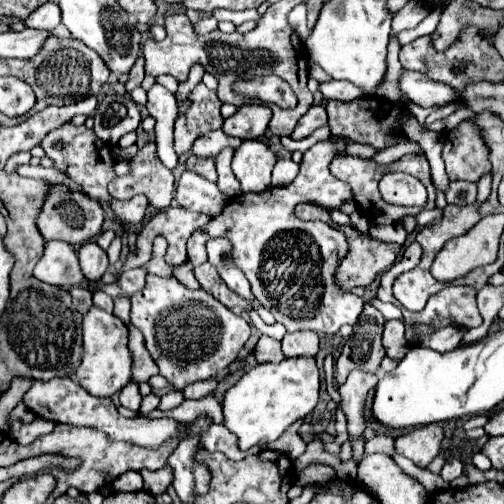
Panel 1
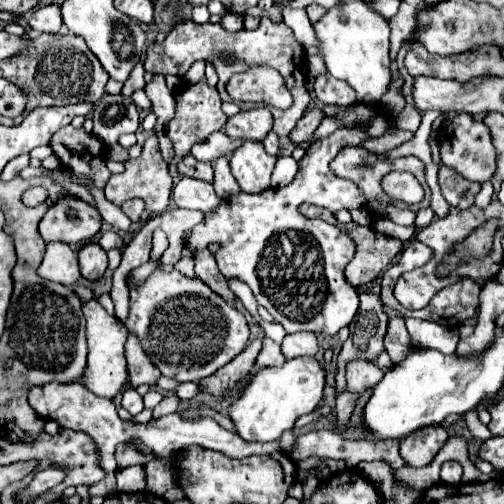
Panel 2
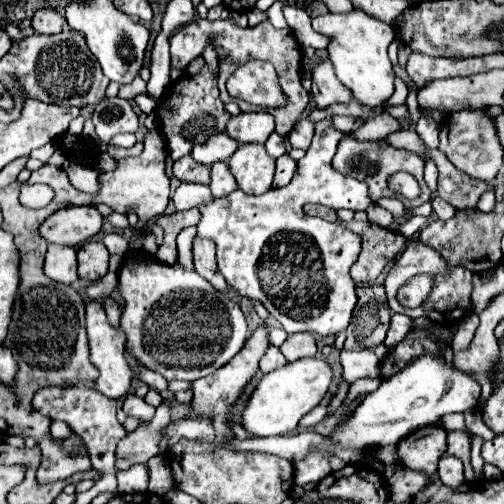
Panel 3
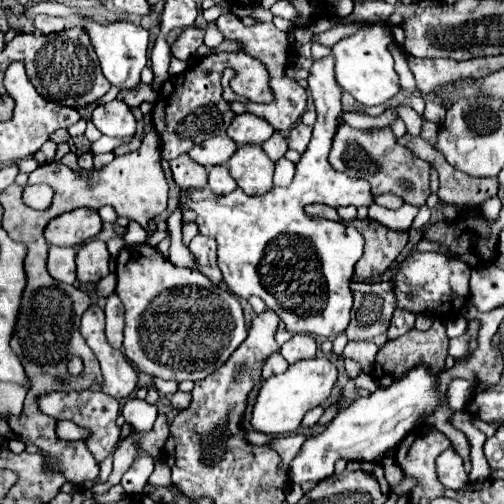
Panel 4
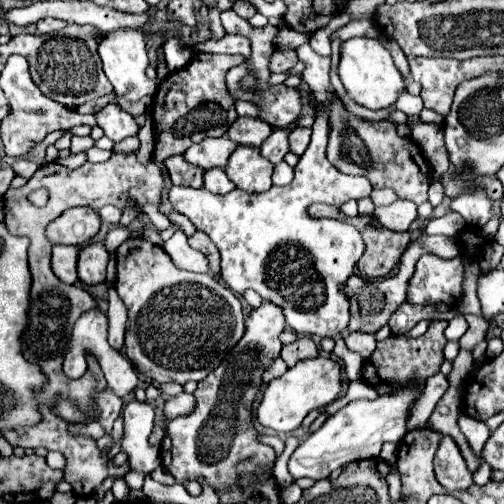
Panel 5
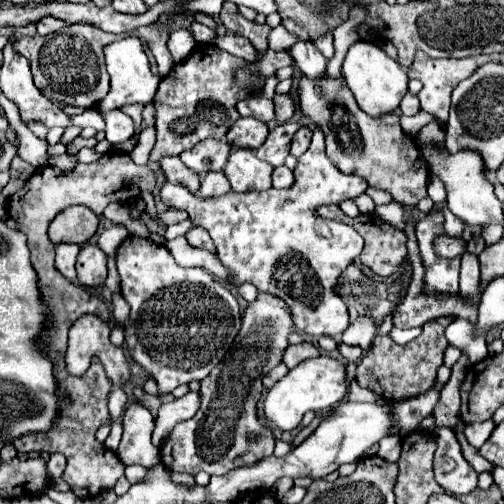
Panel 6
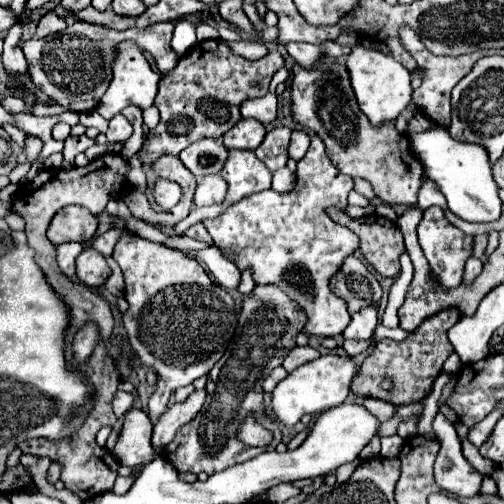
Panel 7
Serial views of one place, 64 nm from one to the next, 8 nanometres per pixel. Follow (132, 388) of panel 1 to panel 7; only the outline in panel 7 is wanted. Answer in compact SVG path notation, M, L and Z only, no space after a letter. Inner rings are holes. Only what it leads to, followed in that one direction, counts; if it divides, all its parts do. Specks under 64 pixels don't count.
M132 408L124 416L118 441L112 452L122 466L144 466L156 458L150 444L152 422L144 410Z

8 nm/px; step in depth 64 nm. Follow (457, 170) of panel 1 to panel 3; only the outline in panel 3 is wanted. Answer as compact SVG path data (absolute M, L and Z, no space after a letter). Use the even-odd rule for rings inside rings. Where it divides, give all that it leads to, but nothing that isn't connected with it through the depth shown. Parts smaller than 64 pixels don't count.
M460 110L448 116L448 120L440 126L440 144L438 150L446 154L446 158L464 174L476 180L492 182L502 166L502 146L498 142L496 130L492 126L492 118L486 118L482 110Z

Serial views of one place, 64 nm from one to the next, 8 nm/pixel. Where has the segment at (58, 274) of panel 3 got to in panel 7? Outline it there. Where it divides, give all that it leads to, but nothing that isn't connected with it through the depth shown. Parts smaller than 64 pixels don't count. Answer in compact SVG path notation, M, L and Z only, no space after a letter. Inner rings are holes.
M68 242L68 244L60 244L60 246L56 246L56 250L58 250L56 260L58 260L58 266L60 266L62 274L66 274L66 276L72 280L72 278L76 276L74 260L76 260L76 256L84 250L84 246L78 244L78 242Z

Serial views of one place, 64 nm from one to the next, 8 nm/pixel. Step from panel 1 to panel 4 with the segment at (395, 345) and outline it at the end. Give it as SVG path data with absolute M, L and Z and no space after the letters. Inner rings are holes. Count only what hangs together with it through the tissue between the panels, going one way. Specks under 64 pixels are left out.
M396 310L392 316L392 322L390 322L390 328L388 328L388 340L394 340L394 338L406 334L408 330L412 330L414 320L416 320L416 314L406 312L406 310Z

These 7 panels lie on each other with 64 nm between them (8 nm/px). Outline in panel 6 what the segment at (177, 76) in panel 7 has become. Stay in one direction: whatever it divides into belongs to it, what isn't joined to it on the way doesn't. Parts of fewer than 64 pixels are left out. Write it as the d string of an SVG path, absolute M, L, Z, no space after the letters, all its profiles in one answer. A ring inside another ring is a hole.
M198 44L188 60L176 64L172 72L162 78L154 96L156 144L150 154L152 162L158 162L164 156L180 156L184 150L210 136L224 138L230 126L240 118L236 102L248 96L248 92L234 82L234 72L240 66L246 66L246 60L224 50L210 48L208 44ZM268 50L266 56L258 62L258 66L254 66L254 72L260 72L262 74L262 84L268 76L276 74L280 68L284 66L292 66L294 60L292 60L292 54L290 52L276 52L276 50Z

